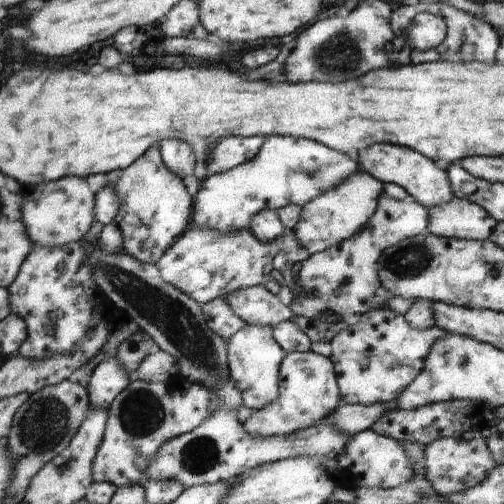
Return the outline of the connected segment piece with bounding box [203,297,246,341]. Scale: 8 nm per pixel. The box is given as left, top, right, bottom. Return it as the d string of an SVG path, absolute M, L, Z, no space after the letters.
M227 297L215 298L203 307L207 324L228 341L246 324L239 316L236 316L236 311Z

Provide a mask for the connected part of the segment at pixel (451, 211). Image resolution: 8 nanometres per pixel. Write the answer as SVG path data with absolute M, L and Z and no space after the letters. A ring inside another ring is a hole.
M452 198L448 204L428 209L431 224L427 231L436 236L475 241L490 238L497 224L478 204Z

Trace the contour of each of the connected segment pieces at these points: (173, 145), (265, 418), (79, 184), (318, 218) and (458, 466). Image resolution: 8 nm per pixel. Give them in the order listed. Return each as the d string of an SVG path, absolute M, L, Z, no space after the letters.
M166 139L160 142L160 147L164 160L172 172L175 172L182 178L195 174L198 154L191 142Z
M313 351L287 353L279 372L279 395L263 409L252 411L252 416L242 422L253 437L286 436L307 429L320 419L328 418L342 402L338 374L334 362Z
M69 176L39 185L17 183L14 186L24 197L22 216L34 243L45 247L78 243L84 240L97 221L96 191L87 178Z
M356 171L354 175L344 179L338 187L323 192L310 202L303 205L298 226L292 230L309 254L326 251L358 234L378 210L381 198L386 195L393 199L406 199L407 189L397 184L386 184L376 180L366 171Z
M470 430L459 436L444 437L425 445L424 462L426 478L432 488L443 497L451 497L457 493L468 491L487 479L497 465L495 458L481 430Z

